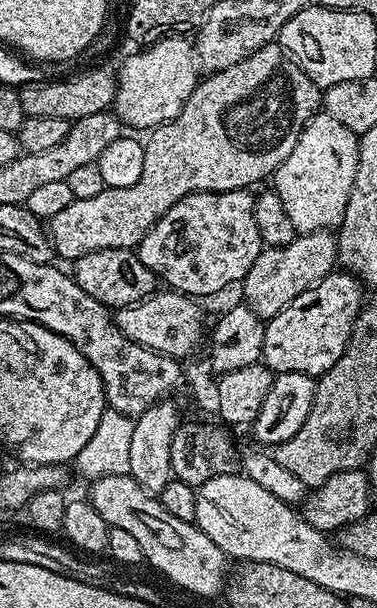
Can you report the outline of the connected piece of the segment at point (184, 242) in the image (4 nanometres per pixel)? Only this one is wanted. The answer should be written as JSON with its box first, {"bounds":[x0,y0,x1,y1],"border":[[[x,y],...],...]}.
{"bounds":[135,189,263,299],"border":[[[249,189],[222,193],[192,193],[142,239],[135,252],[137,258],[170,290],[187,297],[202,299],[221,293],[228,285],[244,282],[247,271],[255,263],[263,248],[259,227],[255,227],[254,194]]]}

